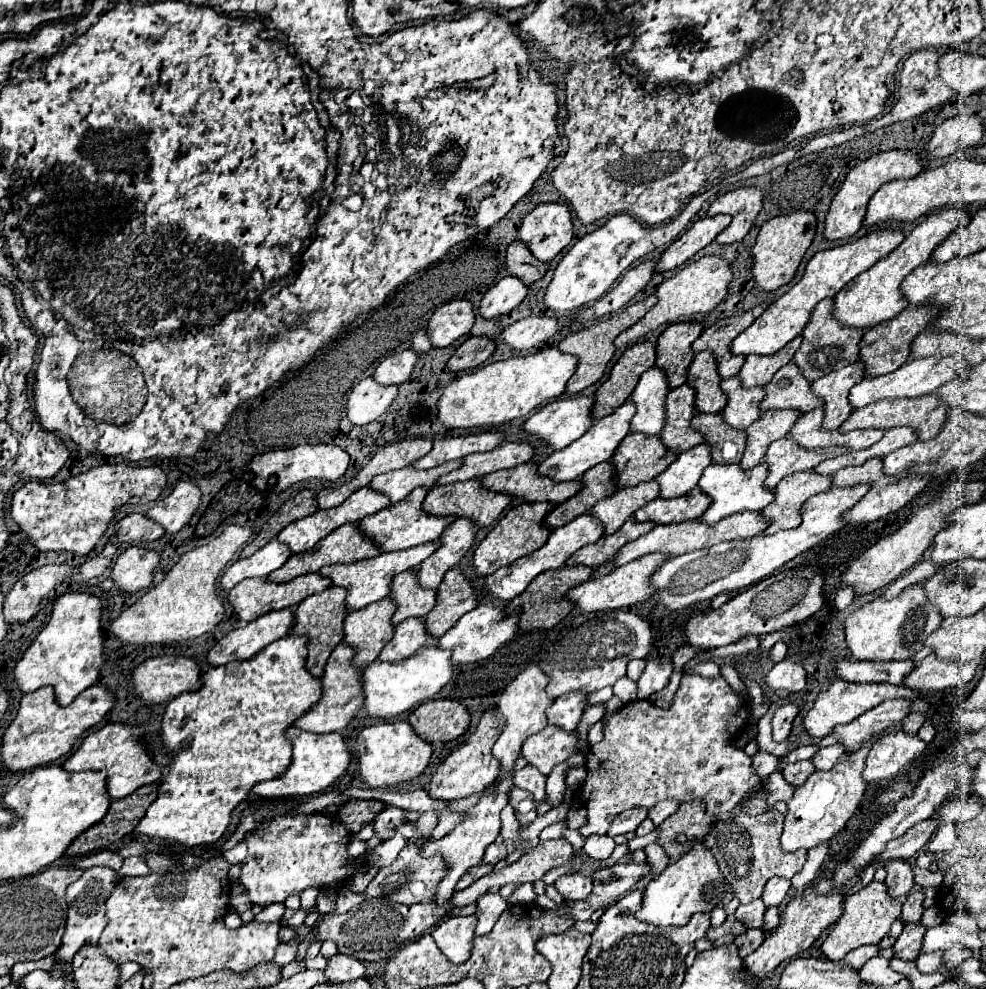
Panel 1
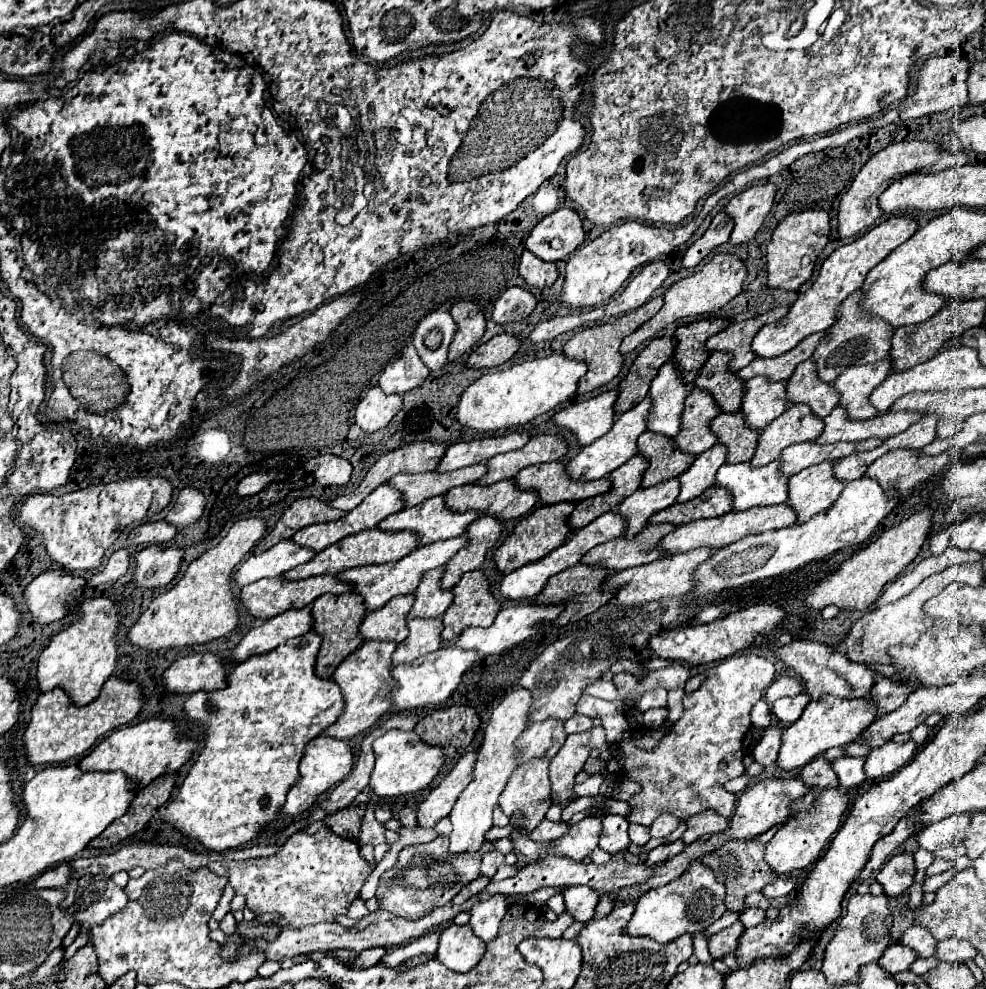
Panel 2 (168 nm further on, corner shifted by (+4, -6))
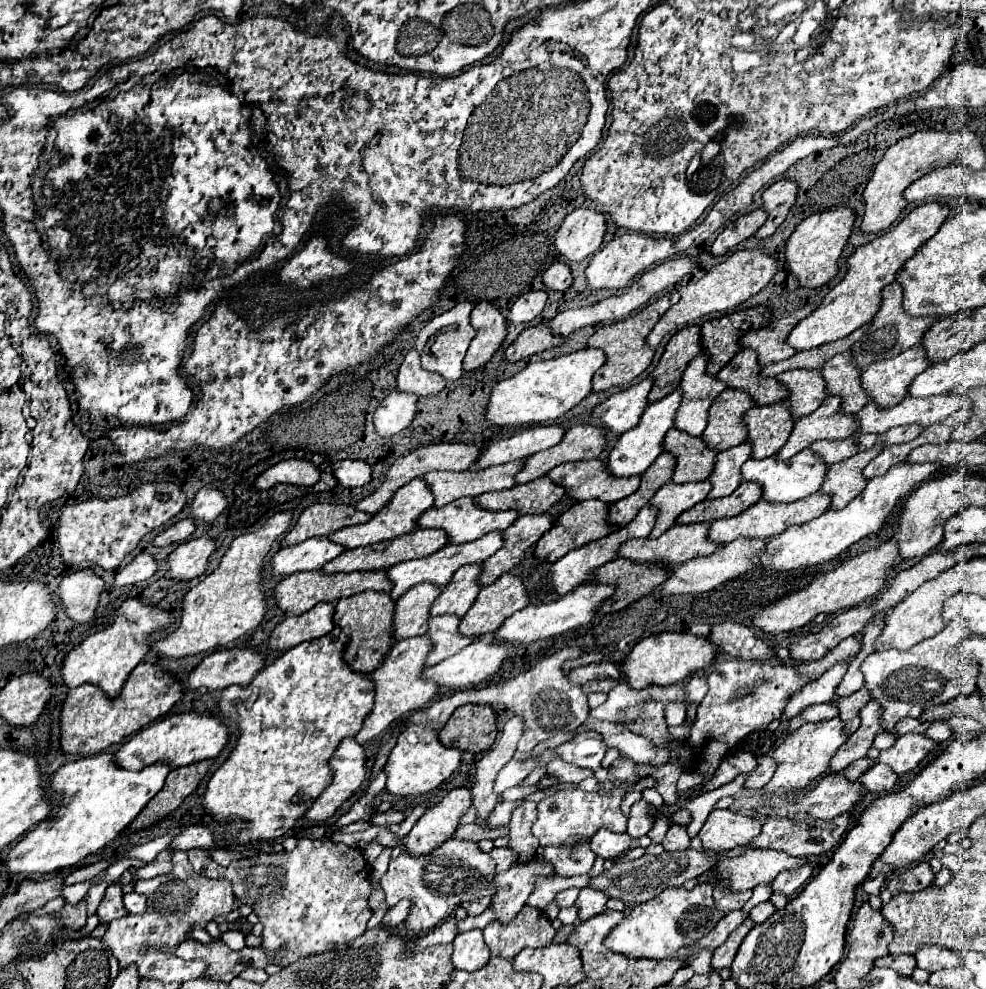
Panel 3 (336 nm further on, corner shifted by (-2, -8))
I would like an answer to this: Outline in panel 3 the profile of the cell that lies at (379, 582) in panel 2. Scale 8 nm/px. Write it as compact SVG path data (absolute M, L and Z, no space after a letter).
M494 531L494 533L486 533L478 541L470 541L470 543L462 543L462 545L448 543L442 549L438 549L438 553L432 553L426 559L422 557L422 559L402 561L402 563L386 569L386 577L394 585L392 591L390 591L390 597L392 597L392 601L398 601L402 593L406 593L410 587L414 587L422 581L430 581L434 585L446 585L458 567L468 565L468 563L480 563L480 561L488 559L490 555L494 555L500 547L502 547L502 535L500 535L500 531Z

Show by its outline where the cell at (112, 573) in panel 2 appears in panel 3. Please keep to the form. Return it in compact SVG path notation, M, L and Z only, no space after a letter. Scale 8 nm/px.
M140 553L126 567L116 571L114 587L132 585L132 583L140 583L144 579L150 579L156 573L156 569L158 569L158 565L156 565L154 557L148 555L148 553Z

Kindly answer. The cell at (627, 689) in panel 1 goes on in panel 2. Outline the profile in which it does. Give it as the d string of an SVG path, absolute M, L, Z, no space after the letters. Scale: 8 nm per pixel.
M594 681L584 689L584 695L594 695L594 697L602 697L602 699L616 699L618 691L610 681Z

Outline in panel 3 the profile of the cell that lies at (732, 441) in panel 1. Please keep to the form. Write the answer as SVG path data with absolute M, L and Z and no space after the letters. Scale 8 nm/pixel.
M774 403L766 407L752 407L744 415L748 427L748 443L752 445L754 459L766 459L774 455L788 439L794 419L786 405Z

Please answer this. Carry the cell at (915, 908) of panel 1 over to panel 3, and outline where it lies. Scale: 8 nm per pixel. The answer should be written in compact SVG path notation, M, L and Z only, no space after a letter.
M920 945L918 953L914 955L918 967L926 969L926 971L938 971L938 969L946 969L946 967L958 967L962 965L960 953L958 951L950 951L950 949L942 949L936 945Z

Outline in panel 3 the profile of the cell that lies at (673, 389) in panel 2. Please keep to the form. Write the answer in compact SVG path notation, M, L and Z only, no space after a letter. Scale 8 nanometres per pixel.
M702 353L690 361L680 381L682 405L674 417L674 427L690 435L700 435L704 431L710 403L722 389L726 389L722 381L706 375L706 359L708 357Z

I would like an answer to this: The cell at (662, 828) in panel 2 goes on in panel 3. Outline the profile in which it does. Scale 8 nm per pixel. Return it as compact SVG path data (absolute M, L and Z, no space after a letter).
M672 825L662 841L662 847L666 851L684 851L690 845L690 837L686 833L686 827L682 825Z

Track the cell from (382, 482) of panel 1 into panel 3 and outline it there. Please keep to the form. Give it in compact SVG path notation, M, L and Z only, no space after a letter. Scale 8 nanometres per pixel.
M522 461L468 471L432 471L422 477L434 495L434 507L442 507L460 497L476 497L486 491L502 491L514 485L514 475L520 471Z

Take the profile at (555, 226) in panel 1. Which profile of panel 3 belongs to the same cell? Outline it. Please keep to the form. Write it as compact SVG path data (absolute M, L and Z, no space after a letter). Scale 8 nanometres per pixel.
M574 209L554 235L554 249L568 261L582 261L594 255L604 239L606 219L600 211Z

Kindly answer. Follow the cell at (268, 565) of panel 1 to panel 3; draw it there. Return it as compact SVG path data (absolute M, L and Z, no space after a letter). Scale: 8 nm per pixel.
M312 537L294 547L278 549L270 559L270 575L288 577L300 571L322 569L324 563L338 557L342 551L346 551L342 545L336 545L324 537Z

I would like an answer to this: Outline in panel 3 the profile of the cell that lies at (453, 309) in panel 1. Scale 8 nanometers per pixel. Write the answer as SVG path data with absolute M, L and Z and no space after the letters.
M480 301L472 309L470 325L476 329L476 337L464 357L464 371L474 371L490 361L490 357L506 337L506 319L488 301Z

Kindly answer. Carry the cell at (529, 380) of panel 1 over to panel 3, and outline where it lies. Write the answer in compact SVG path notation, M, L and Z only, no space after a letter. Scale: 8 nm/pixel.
M582 349L564 357L530 363L520 373L498 381L488 399L484 419L492 425L532 425L562 417L592 391L592 375L606 361L602 349Z

